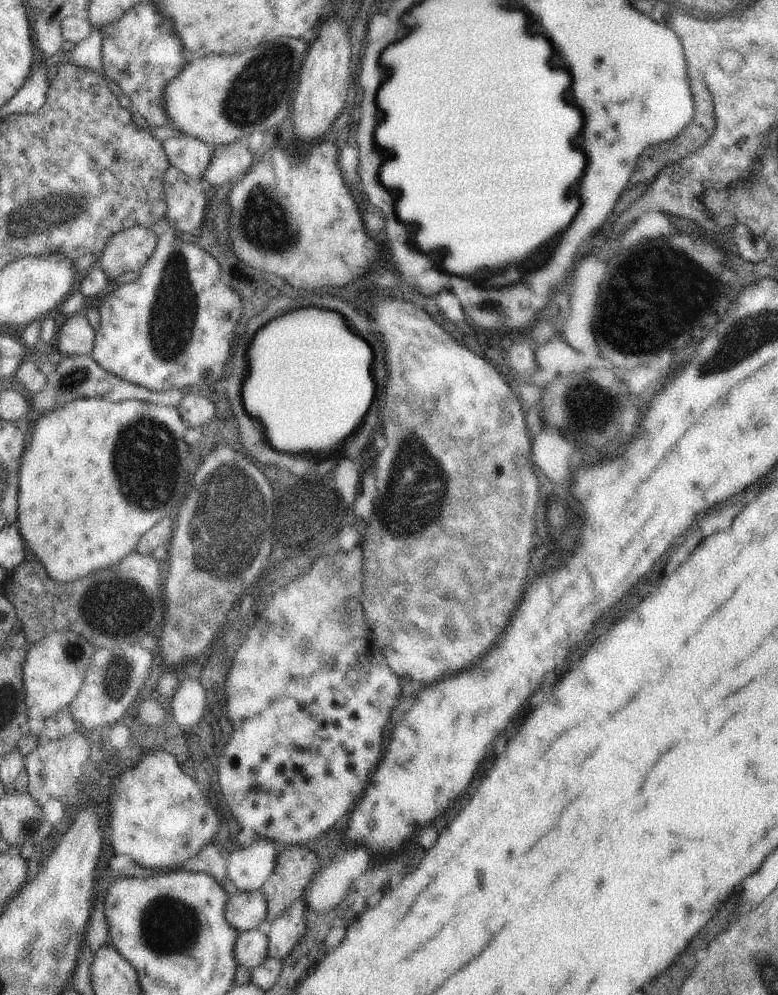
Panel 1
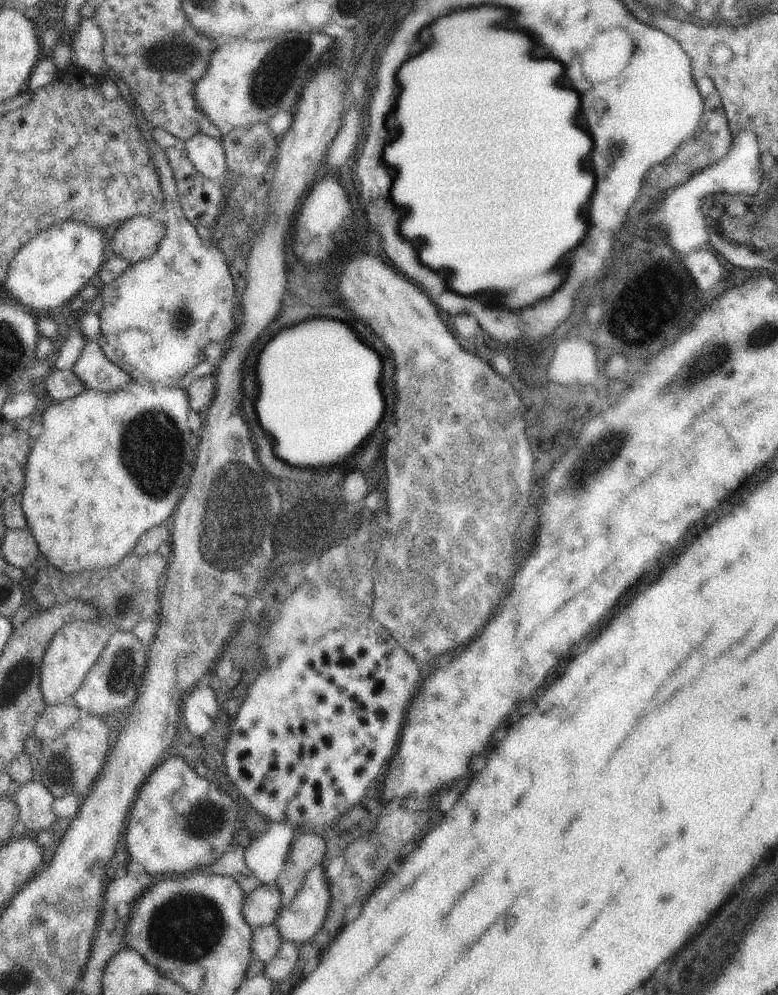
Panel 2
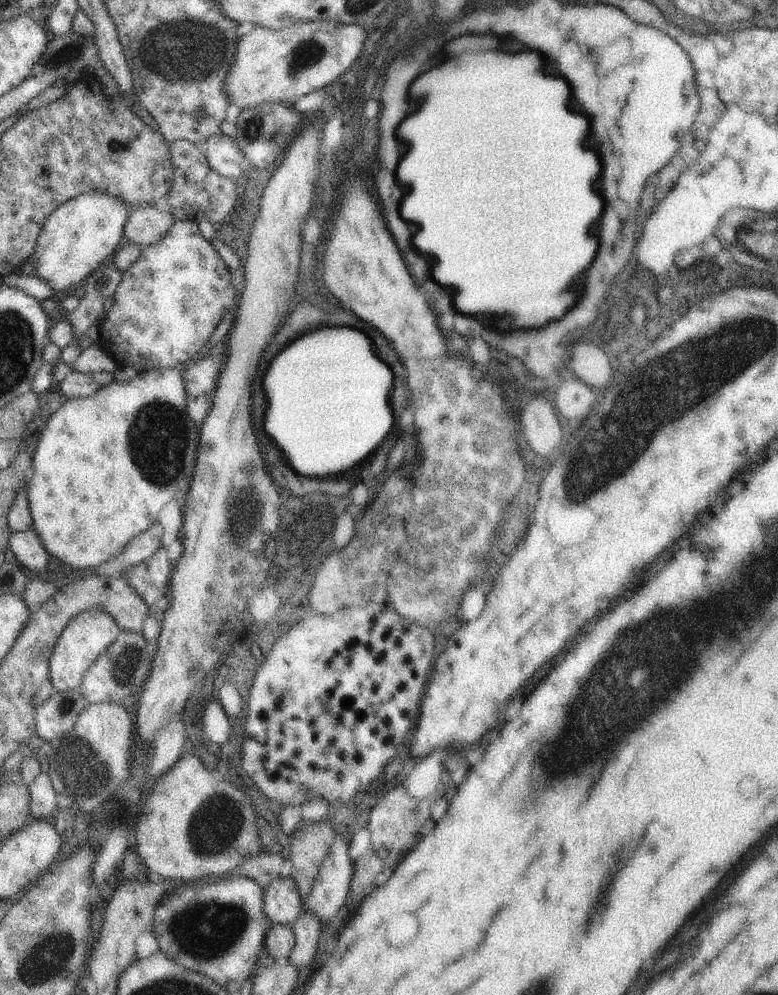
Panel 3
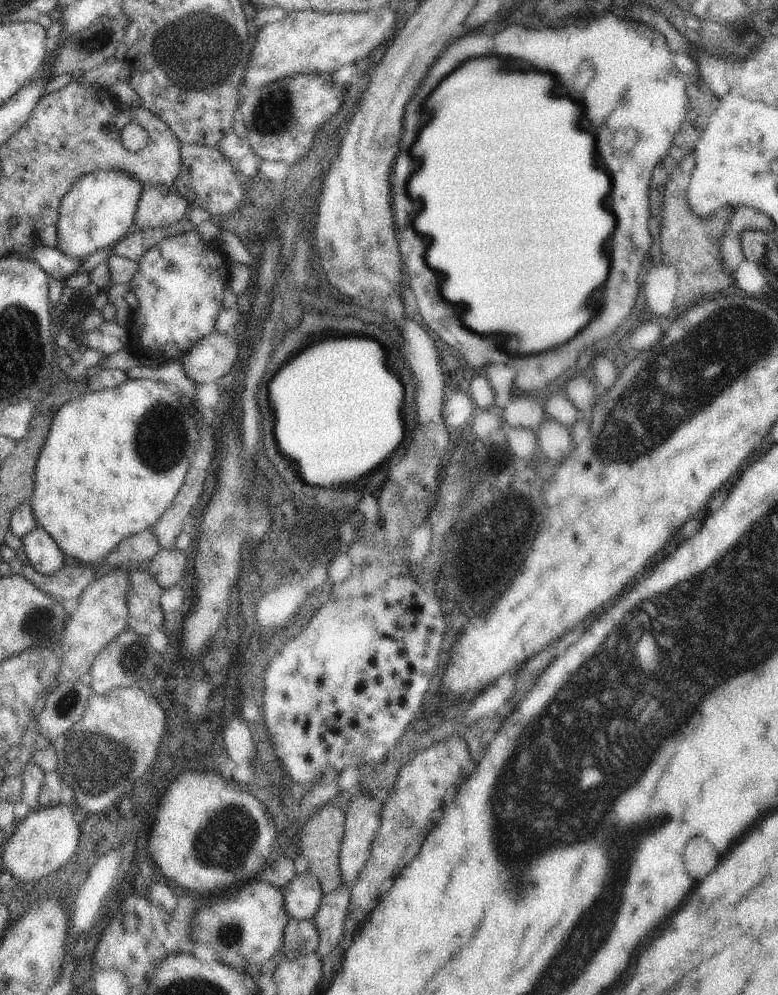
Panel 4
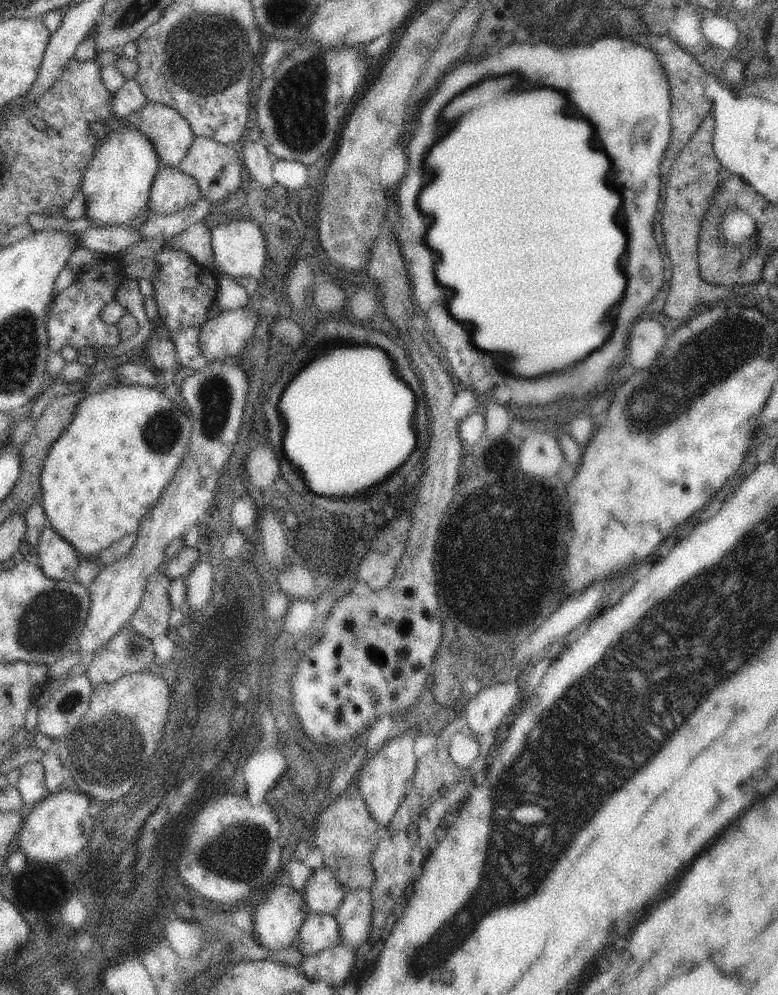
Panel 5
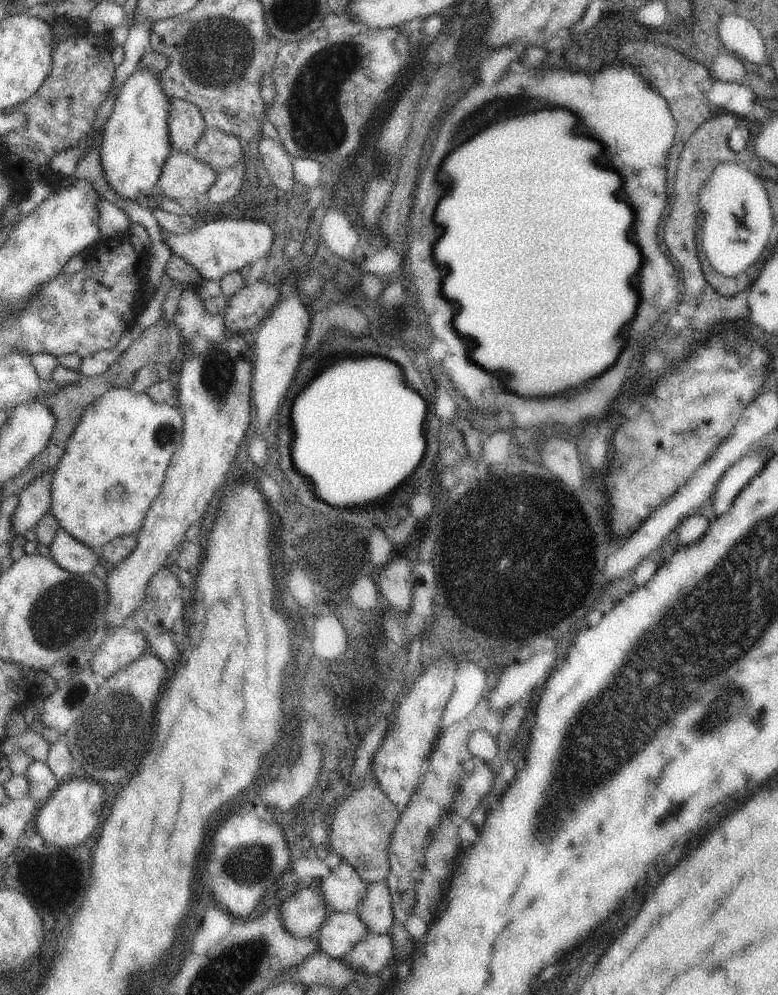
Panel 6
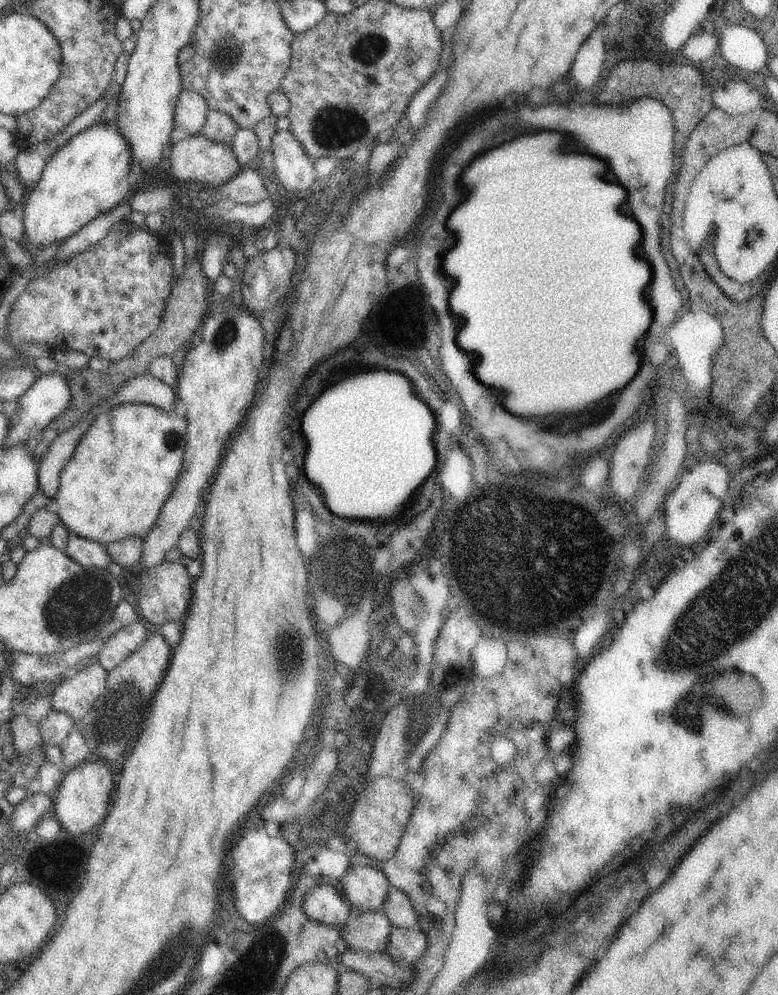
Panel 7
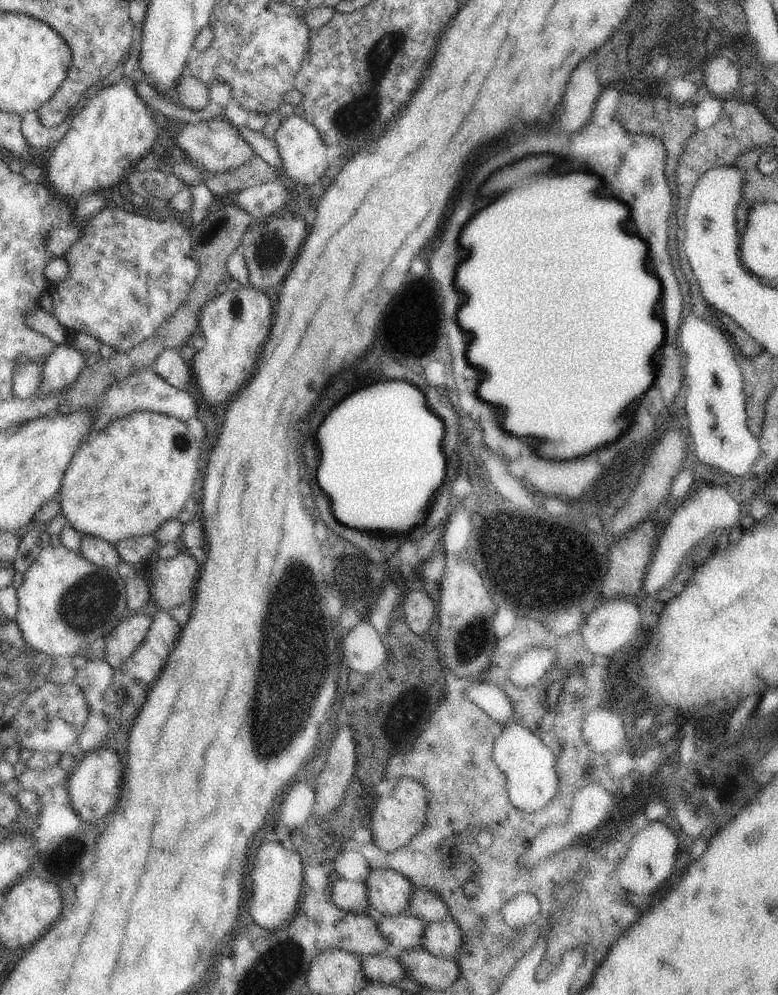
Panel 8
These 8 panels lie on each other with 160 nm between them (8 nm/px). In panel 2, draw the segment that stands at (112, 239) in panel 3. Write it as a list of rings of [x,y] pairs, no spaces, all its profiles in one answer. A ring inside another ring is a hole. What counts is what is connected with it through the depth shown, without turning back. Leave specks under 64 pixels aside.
[[[63,221],[62,224],[53,225],[37,233],[35,237],[25,244],[17,256],[10,261],[7,268],[7,277],[1,288],[8,292],[8,301],[14,301],[30,310],[52,310],[60,308],[64,302],[72,300],[76,294],[89,291],[90,278],[101,270],[109,254],[109,243],[103,242],[102,229],[90,228],[89,225],[78,224],[76,221]]]

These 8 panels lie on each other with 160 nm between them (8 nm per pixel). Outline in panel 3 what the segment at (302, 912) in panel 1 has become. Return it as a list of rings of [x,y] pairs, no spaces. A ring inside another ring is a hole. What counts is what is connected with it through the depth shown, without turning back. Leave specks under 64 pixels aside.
[[[337,835],[318,870],[318,876],[314,878],[312,892],[302,901],[302,911],[314,912],[325,924],[338,913],[350,894],[350,882],[356,866],[356,859],[348,859],[350,841]]]

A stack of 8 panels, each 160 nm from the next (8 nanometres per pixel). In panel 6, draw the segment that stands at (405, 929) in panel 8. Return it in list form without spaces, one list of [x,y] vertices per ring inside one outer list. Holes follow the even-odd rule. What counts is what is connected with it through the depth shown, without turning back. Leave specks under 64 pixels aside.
[[[330,912],[315,935],[319,944],[318,952],[340,959],[366,934],[366,925],[357,918],[357,914]]]

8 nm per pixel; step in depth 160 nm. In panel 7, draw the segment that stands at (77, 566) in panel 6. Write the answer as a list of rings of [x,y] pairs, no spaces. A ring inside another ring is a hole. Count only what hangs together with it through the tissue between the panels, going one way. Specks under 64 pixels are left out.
[[[74,533],[69,534],[66,548],[63,551],[85,567],[106,569],[112,561],[105,545]]]

